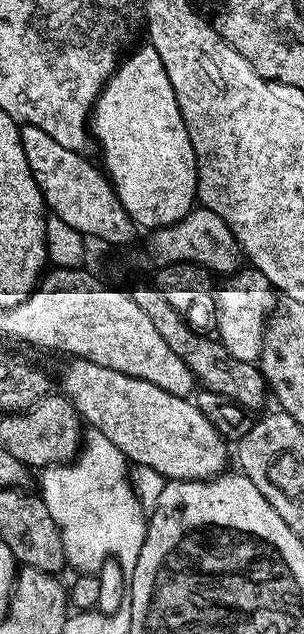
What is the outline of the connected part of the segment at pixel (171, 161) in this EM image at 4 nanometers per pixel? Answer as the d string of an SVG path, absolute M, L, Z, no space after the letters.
M151 45L143 46L137 46L131 52L133 55L129 59L127 56L117 66L116 72L108 78L106 85L100 90L100 95L92 107L90 131L95 142L96 139L100 142L100 151L104 154L103 170L113 189L116 190L126 213L137 228L155 229L178 222L197 206L198 169L194 157L194 145L190 145L190 133L186 133L186 121L182 121L182 113L178 109L178 97L174 97L174 85L170 85L170 77L166 77L162 57L158 57L158 53Z

